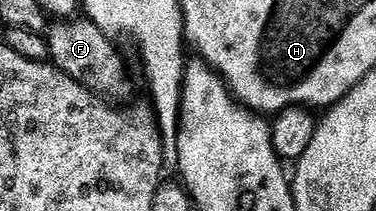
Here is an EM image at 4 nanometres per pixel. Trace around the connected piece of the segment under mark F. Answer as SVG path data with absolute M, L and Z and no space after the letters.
M88 18L78 19L60 20L49 27L46 45L51 63L95 95L108 96L118 102L126 101L132 94L132 88L124 60L115 48L117 45Z

